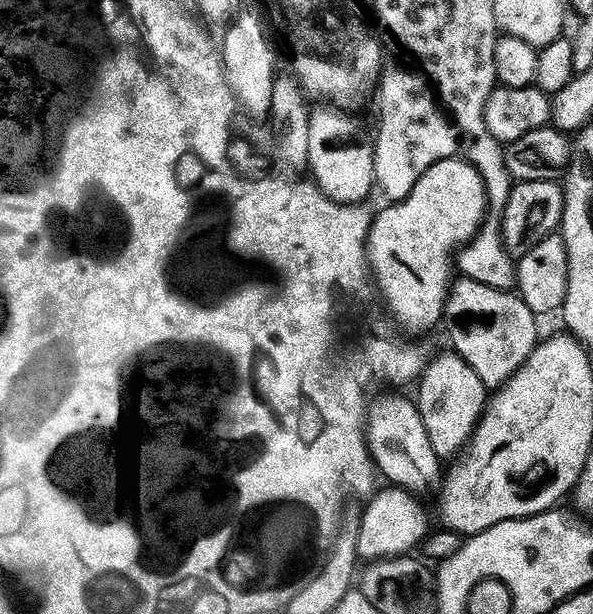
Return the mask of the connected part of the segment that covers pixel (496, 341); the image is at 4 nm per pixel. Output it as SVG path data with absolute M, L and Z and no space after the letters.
M464 276L458 279L447 291L447 302L450 307L458 306L458 318L465 319L467 323L464 326L455 324L450 328L450 347L479 375L488 389L497 389L522 366L523 360L537 345L537 316L516 293L489 287Z

